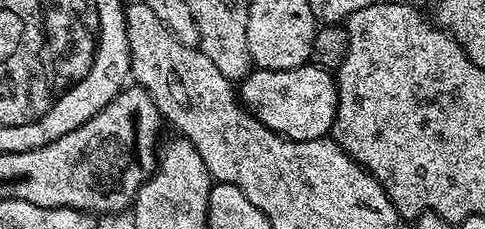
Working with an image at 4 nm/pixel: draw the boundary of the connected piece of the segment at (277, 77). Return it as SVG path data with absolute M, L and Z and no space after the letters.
M305 63L293 69L257 69L239 82L238 97L245 109L270 131L289 141L327 138L336 118L336 78L321 65Z

